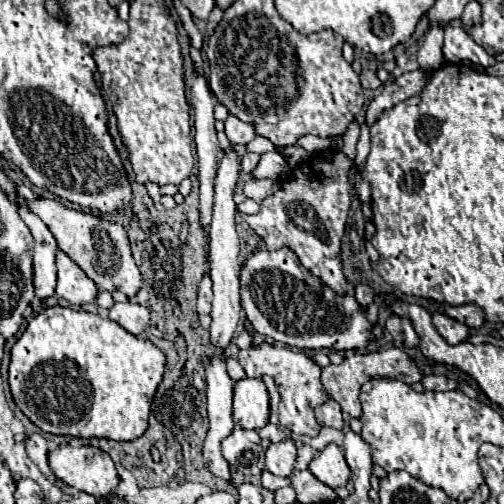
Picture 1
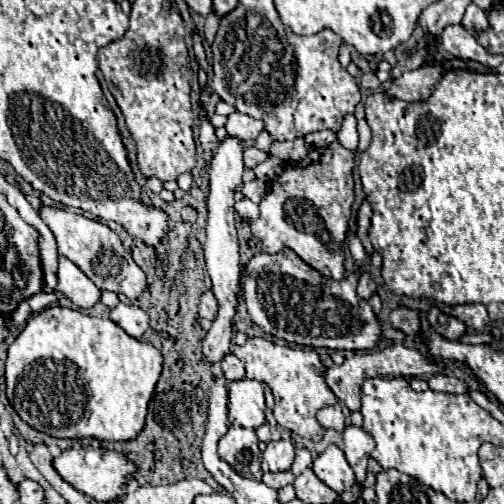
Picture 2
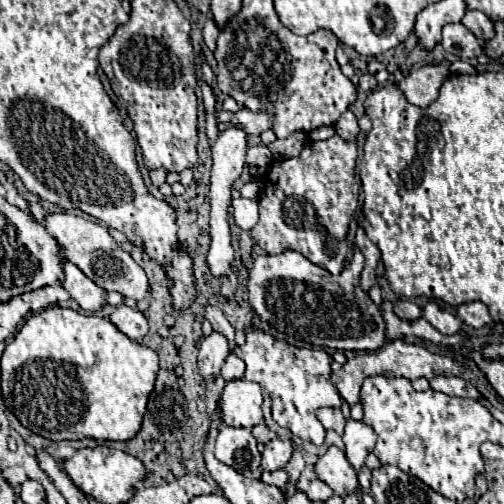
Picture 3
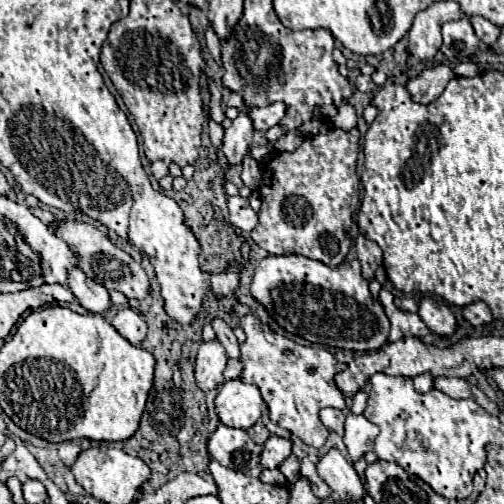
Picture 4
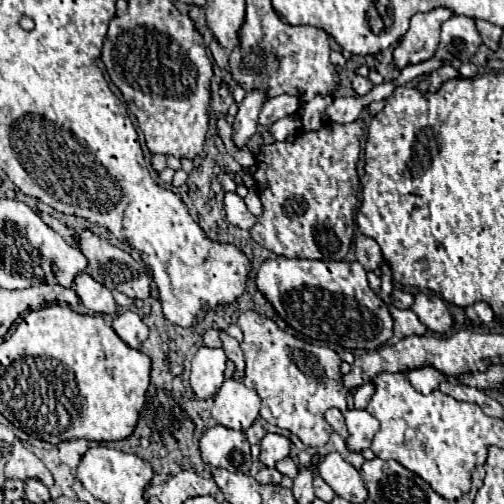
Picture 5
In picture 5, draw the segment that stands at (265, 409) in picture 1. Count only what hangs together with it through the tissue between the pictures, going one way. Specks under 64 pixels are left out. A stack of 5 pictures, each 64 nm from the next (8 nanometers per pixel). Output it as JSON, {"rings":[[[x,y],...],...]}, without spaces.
{"rings":[[[228,378],[214,396],[212,418],[232,430],[246,430],[258,418],[262,400],[252,390],[246,388],[240,380]]]}

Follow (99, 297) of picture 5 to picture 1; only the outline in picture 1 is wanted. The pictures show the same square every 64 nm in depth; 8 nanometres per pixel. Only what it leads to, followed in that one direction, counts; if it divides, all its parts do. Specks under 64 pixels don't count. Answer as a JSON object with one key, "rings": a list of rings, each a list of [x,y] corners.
{"rings":[[[60,250],[56,254],[56,266],[58,266],[56,296],[66,298],[70,304],[78,304],[78,306],[84,306],[96,300],[98,296],[96,284],[82,272],[82,268],[76,262],[72,262]]]}

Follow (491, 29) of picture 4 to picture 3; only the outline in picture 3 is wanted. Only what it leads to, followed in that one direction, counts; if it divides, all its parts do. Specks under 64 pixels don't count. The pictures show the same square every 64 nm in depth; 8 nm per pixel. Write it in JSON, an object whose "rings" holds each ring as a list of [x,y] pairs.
{"rings":[[[468,10],[466,16],[462,18],[462,24],[466,28],[470,28],[474,32],[474,36],[484,40],[484,42],[492,40],[492,36],[494,36],[494,24],[478,10]]]}

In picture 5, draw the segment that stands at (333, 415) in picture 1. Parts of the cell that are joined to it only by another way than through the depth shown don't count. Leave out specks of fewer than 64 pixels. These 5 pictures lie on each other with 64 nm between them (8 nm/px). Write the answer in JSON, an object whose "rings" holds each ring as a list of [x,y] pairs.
{"rings":[[[338,408],[328,410],[328,412],[326,412],[326,420],[330,422],[330,426],[332,426],[344,440],[348,438],[348,428],[346,428],[346,424],[344,424],[344,416],[342,416],[342,412],[340,412]]]}

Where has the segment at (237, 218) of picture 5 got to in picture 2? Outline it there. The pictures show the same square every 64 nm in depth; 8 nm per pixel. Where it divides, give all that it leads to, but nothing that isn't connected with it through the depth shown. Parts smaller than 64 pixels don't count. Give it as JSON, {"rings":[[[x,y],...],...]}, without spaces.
{"rings":[[[248,198],[238,200],[236,206],[234,206],[234,210],[238,212],[238,216],[240,216],[244,222],[252,222],[252,220],[256,220],[256,216],[258,216],[258,204],[254,204],[254,202],[248,200]]]}

